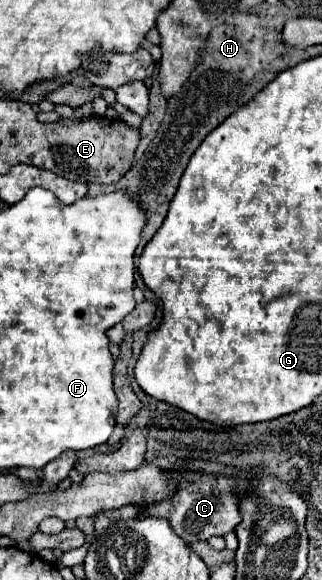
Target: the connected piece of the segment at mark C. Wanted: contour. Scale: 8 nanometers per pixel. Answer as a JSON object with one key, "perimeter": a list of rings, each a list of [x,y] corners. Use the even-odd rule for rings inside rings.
{"perimeter":[[[201,476],[199,480],[195,480],[191,484],[183,482],[173,496],[165,498],[161,502],[141,504],[143,518],[145,516],[167,518],[171,528],[175,530],[175,534],[181,536],[181,540],[189,546],[195,542],[209,540],[211,536],[225,536],[227,532],[233,532],[241,520],[241,514],[237,508],[237,496],[231,492],[233,486],[235,486],[235,482],[225,476]]]}

